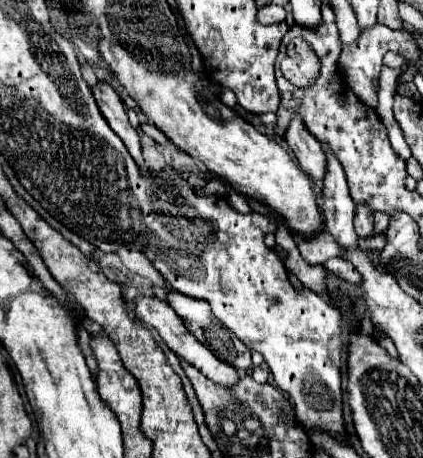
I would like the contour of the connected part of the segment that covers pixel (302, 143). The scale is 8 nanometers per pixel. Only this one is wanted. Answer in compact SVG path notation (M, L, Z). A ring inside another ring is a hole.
M294 114L294 118L290 120L290 124L284 132L284 138L288 140L294 156L298 158L300 168L312 180L316 180L316 188L322 190L322 164L326 164L326 158L322 156L320 142L310 134L302 116Z

